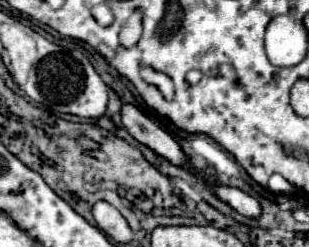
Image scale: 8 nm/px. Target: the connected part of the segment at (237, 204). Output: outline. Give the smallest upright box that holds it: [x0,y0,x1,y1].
[223,187,261,217]

